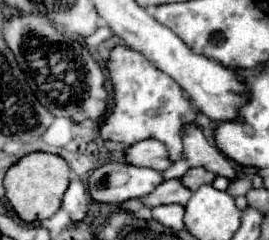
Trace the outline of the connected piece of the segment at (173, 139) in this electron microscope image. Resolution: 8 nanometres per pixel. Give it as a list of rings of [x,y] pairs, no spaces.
[[[114,47],[108,61],[110,79],[114,85],[116,105],[106,117],[100,135],[104,141],[122,141],[132,145],[134,139],[158,139],[168,147],[170,159],[180,159],[182,153],[182,125],[192,123],[196,117],[194,107],[184,97],[182,89],[166,73],[152,67],[146,57],[126,47]]]

